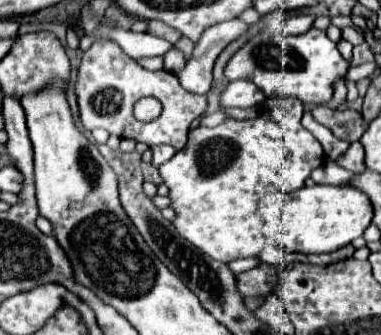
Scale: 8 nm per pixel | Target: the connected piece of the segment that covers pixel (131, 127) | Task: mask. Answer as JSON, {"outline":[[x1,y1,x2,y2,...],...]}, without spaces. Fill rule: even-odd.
{"outline":[[100,40,84,52,76,80,76,96,80,100,80,118,84,126,104,128,118,138,146,142,150,148,156,144,172,144,176,150,184,148,190,124,206,112,208,104,206,96,186,92,174,74,166,70,144,70,112,40],[144,96,154,96,162,102,162,114,152,122,140,122,132,114,134,104]]}

